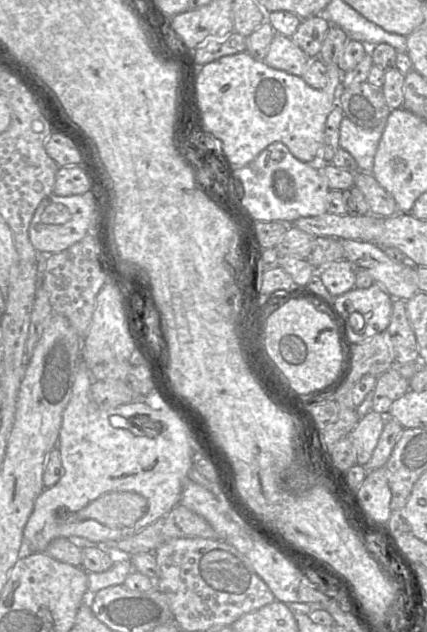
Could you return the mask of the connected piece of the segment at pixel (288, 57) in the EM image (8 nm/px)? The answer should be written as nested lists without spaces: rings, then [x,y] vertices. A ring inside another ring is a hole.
[[[275,34],[267,55],[264,59],[264,62],[278,70],[285,71],[287,73],[300,76],[302,77],[305,69],[307,68],[308,64],[315,58],[310,58],[300,47],[298,47],[291,38],[286,37],[281,34]]]

